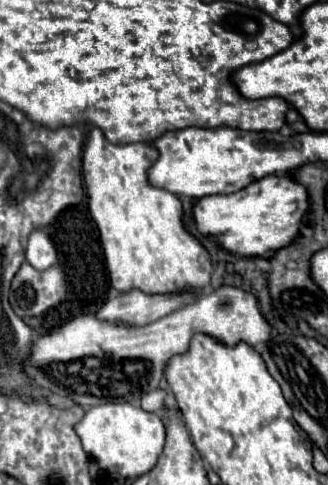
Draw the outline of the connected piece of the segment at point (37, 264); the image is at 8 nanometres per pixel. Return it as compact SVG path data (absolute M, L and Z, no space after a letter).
M36 229L30 239L28 239L28 249L26 249L26 261L36 269L36 271L46 271L50 269L58 260L58 251L52 245L52 239L44 231Z

